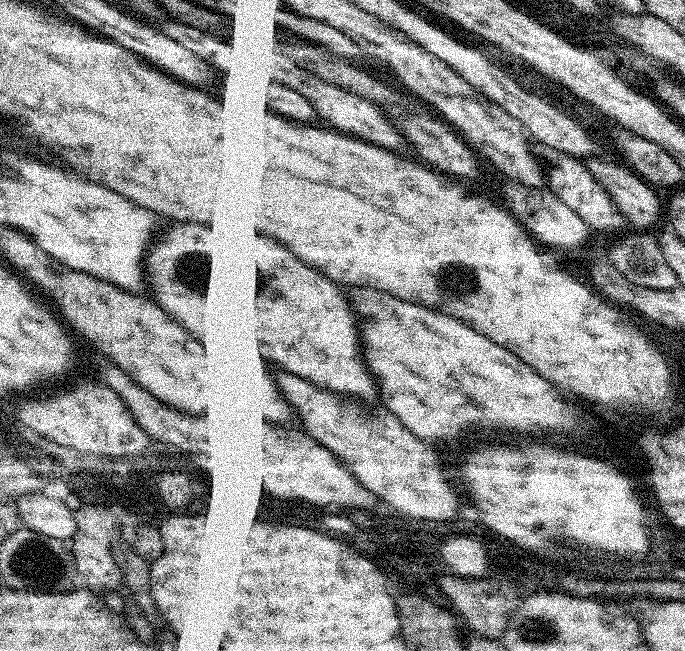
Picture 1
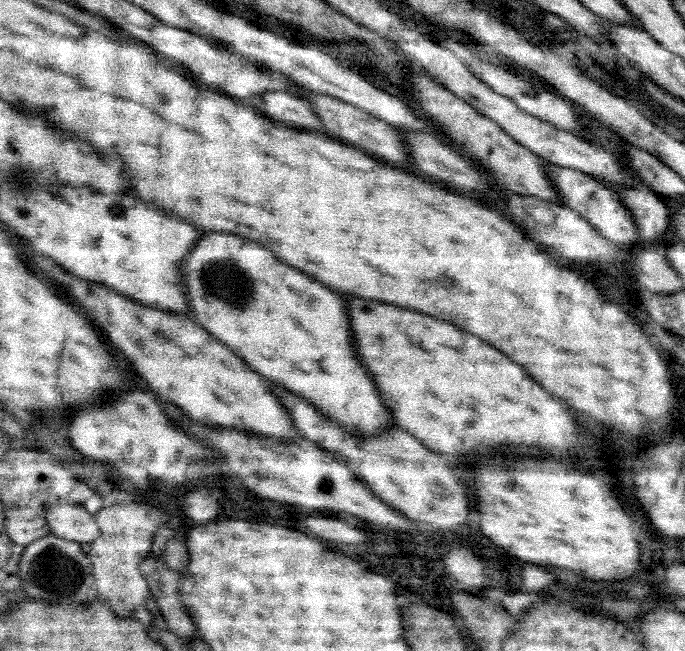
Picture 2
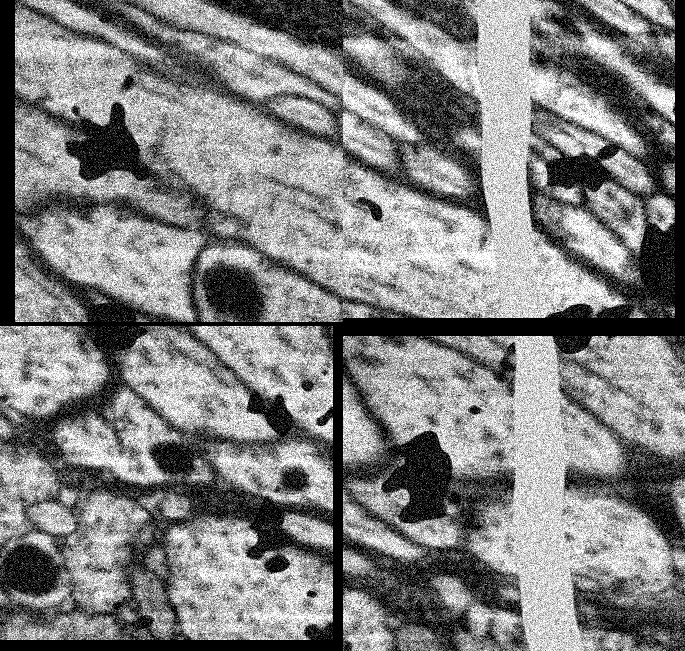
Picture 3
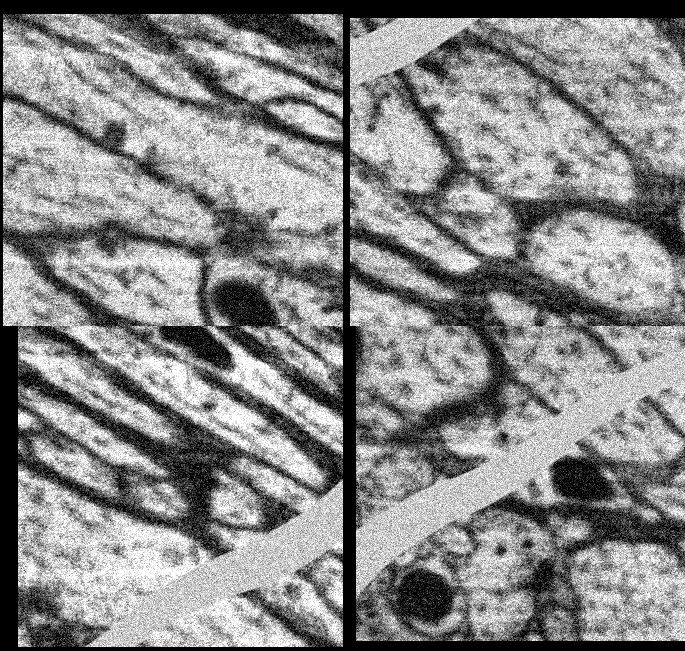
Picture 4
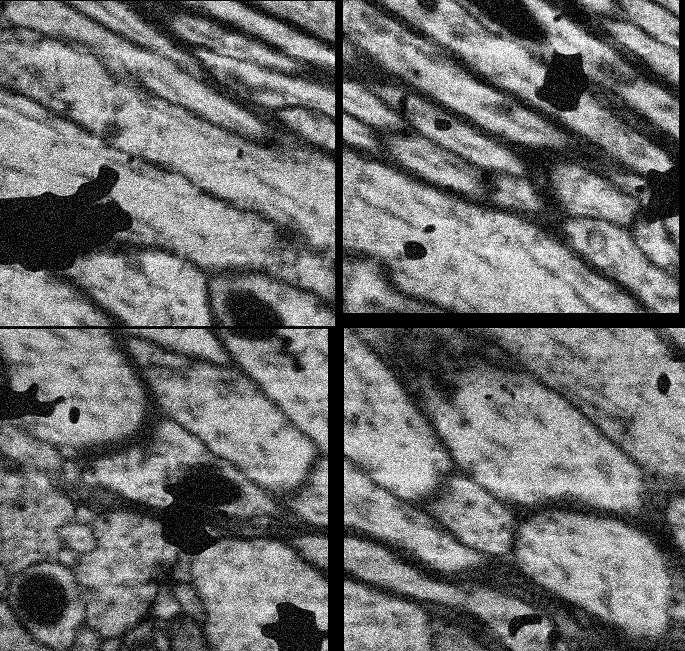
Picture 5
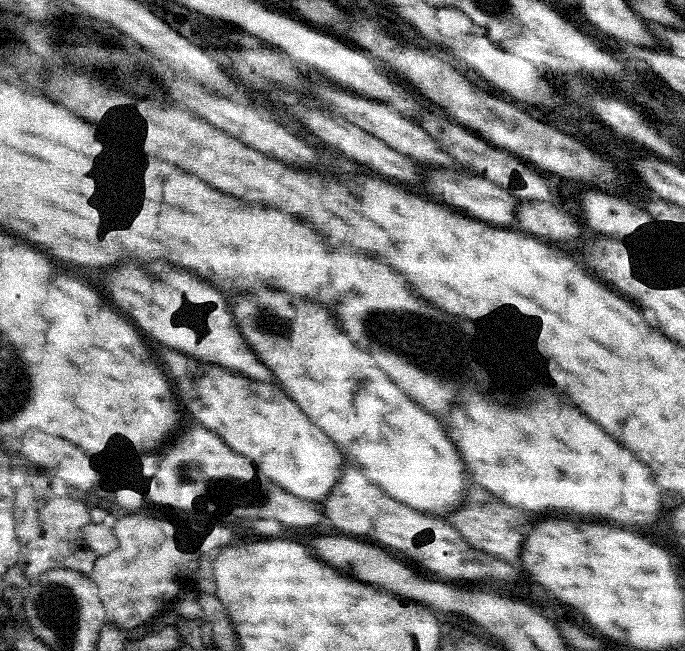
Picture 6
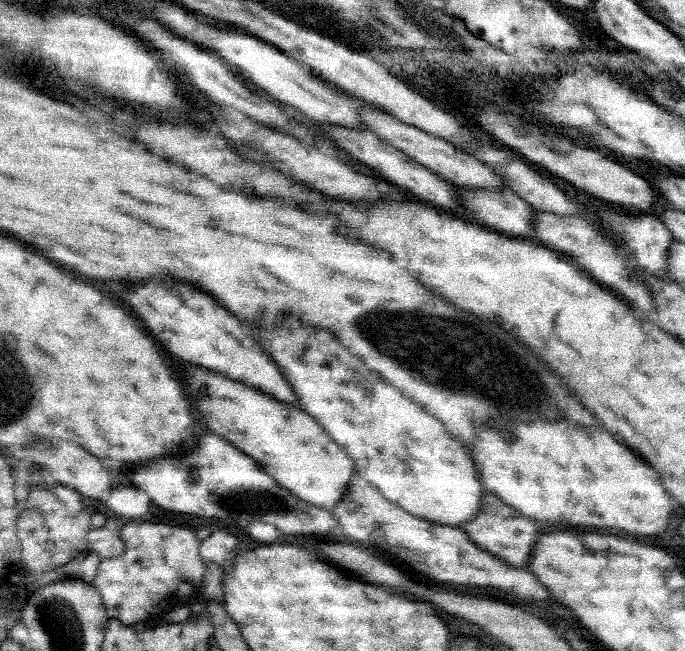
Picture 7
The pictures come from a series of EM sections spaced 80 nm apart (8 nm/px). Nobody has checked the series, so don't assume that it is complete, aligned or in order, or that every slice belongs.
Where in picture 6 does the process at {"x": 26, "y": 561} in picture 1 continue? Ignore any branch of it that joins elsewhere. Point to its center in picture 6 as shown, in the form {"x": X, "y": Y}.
{"x": 64, "y": 609}

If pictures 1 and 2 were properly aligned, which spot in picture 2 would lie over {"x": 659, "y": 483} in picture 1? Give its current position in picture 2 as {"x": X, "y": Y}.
{"x": 634, "y": 481}

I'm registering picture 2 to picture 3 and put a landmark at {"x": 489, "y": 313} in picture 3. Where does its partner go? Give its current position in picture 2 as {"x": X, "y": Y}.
{"x": 519, "y": 319}

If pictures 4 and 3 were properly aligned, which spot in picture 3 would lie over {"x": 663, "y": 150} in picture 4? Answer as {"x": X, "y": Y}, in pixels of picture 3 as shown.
{"x": 668, "y": 445}

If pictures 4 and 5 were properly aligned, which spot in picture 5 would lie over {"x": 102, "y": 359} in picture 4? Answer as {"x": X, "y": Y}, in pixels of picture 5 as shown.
{"x": 429, "y": 38}

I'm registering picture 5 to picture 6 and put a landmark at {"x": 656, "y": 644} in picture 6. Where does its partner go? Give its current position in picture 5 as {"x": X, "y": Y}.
{"x": 657, "y": 646}

